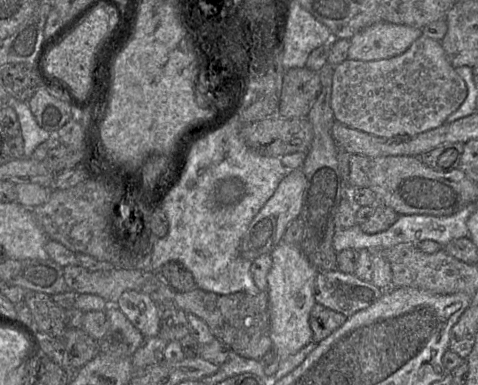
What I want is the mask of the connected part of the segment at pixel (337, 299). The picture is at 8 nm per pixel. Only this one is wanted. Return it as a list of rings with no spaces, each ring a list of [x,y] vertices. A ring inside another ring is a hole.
[[[336,269],[318,272],[314,293],[317,304],[349,317],[375,303],[384,290],[371,281]]]

